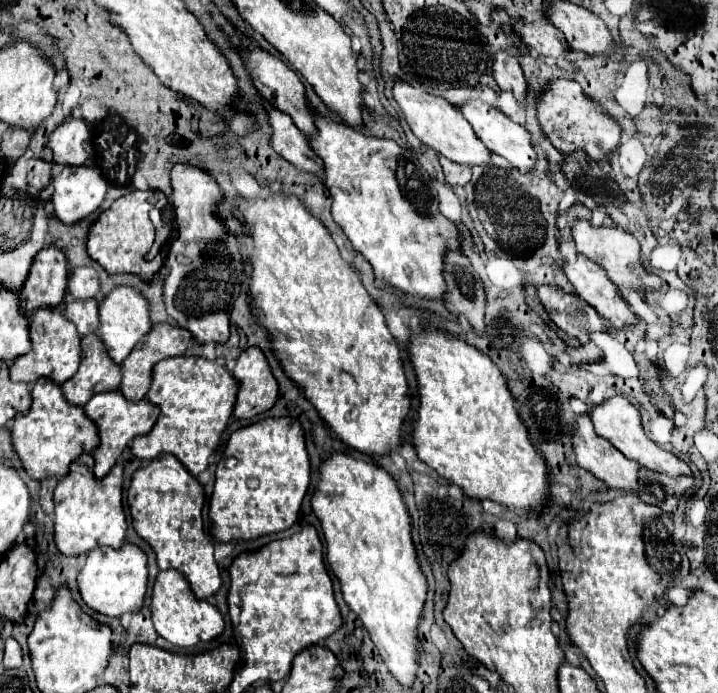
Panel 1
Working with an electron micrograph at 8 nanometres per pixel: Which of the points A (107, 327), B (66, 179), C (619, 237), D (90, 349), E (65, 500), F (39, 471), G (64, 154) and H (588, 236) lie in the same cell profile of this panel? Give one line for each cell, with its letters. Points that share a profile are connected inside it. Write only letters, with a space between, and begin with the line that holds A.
A
B
C H
D
E
F
G

